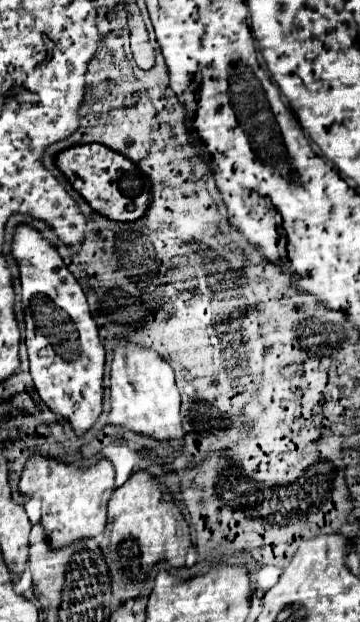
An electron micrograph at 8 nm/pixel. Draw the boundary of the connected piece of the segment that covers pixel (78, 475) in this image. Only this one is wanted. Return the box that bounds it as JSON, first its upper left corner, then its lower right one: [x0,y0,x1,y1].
[19,453,113,547]

